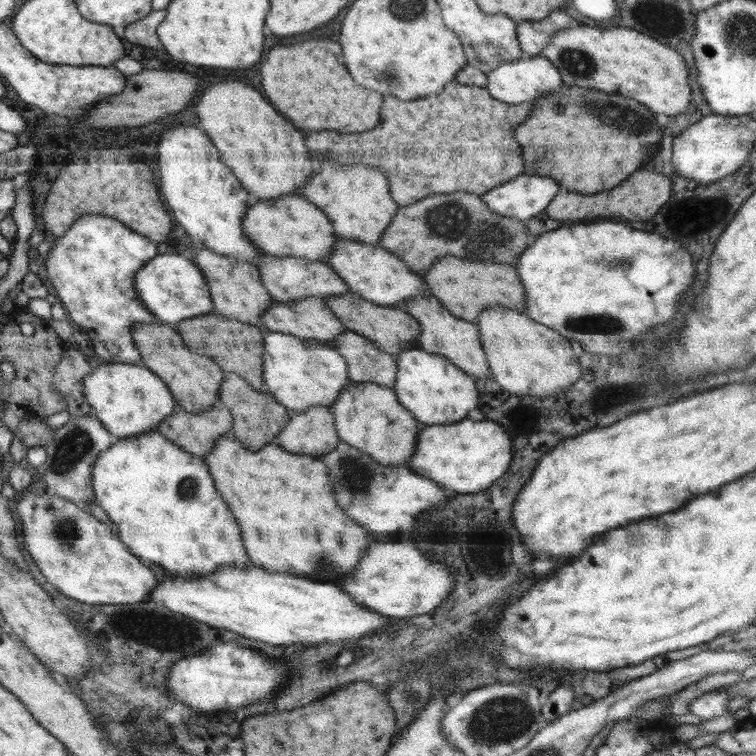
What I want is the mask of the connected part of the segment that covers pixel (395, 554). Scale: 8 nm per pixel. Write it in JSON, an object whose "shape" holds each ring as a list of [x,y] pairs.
{"shape":[[[380,542],[369,544],[357,570],[338,580],[350,596],[362,606],[384,616],[420,616],[436,610],[455,586],[455,578],[447,566],[424,558],[412,542]]]}

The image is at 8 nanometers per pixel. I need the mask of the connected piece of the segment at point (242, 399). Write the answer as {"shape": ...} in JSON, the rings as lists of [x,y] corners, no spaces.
{"shape":[[[226,372],[219,388],[218,400],[225,405],[233,416],[231,434],[244,445],[244,448],[251,451],[262,450],[267,444],[275,442],[291,418],[290,410],[280,404],[271,392],[268,390],[257,391],[242,377],[232,372]]]}

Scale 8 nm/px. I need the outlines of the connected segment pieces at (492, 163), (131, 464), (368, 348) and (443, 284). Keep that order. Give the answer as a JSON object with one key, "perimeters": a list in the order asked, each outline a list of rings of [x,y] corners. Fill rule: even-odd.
{"perimeters":[[[[450,82],[432,98],[402,102],[384,96],[380,124],[370,134],[344,136],[324,130],[310,134],[304,144],[318,154],[320,162],[328,158],[331,162],[368,162],[378,166],[386,174],[390,195],[399,207],[412,205],[430,194],[456,190],[482,196],[524,172],[524,158],[514,140],[514,130],[527,120],[532,107],[530,101],[508,104],[496,100],[486,87]]],[[[158,430],[138,436],[119,438],[96,459],[92,470],[95,503],[108,514],[118,529],[116,536],[144,563],[156,563],[169,575],[195,578],[215,572],[221,566],[245,566],[252,563],[242,544],[240,528],[228,503],[220,498],[208,465],[189,454]]],[[[350,330],[337,336],[332,346],[345,358],[350,381],[371,382],[394,390],[395,356],[378,350],[371,340]]],[[[455,256],[442,258],[436,266],[432,266],[428,276],[424,276],[428,284],[428,292],[436,297],[452,315],[475,324],[482,311],[496,305],[525,313],[527,296],[516,270],[504,264],[492,264],[492,262],[480,262],[480,264]]]]}

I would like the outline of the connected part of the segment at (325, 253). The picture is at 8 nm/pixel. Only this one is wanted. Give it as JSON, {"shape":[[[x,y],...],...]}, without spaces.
{"shape":[[[300,194],[269,198],[268,201],[252,198],[248,211],[244,212],[242,225],[248,242],[252,242],[264,255],[297,256],[327,264],[338,238],[327,214]]]}

